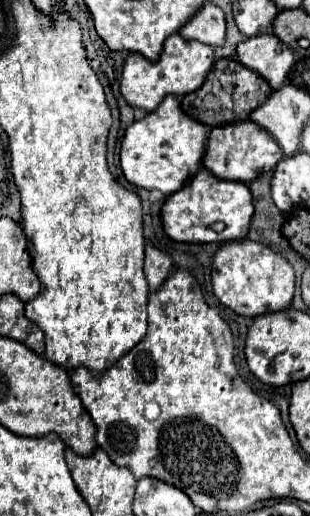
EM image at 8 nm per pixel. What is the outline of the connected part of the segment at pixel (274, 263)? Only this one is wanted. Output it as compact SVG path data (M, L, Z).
M234 239L222 243L210 263L210 277L214 295L232 311L242 317L258 317L262 313L274 313L286 309L294 295L294 269L268 245L252 239Z

